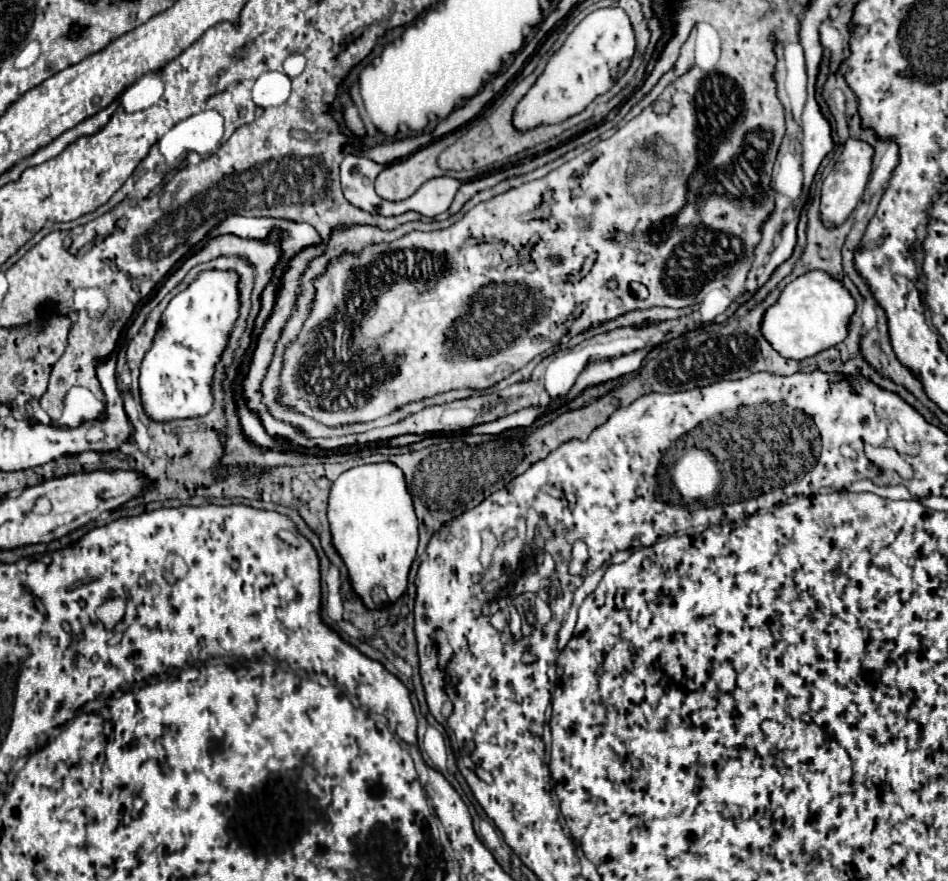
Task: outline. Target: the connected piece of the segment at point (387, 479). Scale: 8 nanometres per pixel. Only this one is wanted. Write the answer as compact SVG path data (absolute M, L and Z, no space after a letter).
M384 462L384 464L364 464L346 470L338 476L338 480L330 488L328 498L328 522L330 522L330 534L332 534L332 546L340 554L350 584L354 592L370 606L370 610L382 610L382 606L376 606L372 592L374 588L384 588L388 596L388 604L396 602L408 588L408 572L416 556L418 546L418 520L412 506L412 496L408 494L404 474L396 464Z

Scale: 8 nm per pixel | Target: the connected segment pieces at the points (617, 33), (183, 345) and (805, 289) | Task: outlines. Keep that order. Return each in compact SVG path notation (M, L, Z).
M600 8L588 14L568 36L564 46L548 60L538 82L520 100L514 126L530 130L540 124L558 124L582 112L596 96L610 90L610 86L624 76L636 48L636 32L630 16L622 8Z
M202 272L184 292L170 300L166 312L162 314L160 330L154 338L152 348L142 360L140 366L140 392L142 404L150 418L154 420L174 420L174 418L194 418L210 412L212 394L210 394L210 380L214 372L214 364L226 346L228 332L238 316L238 290L236 290L238 276L230 272Z
M812 270L796 278L782 290L780 300L764 314L762 332L764 338L784 358L804 360L818 354L820 350L840 344L848 334L848 326L854 312L856 300L846 290L846 286L824 270Z

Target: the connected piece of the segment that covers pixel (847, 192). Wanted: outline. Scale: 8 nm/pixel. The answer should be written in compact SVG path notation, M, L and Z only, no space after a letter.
M848 138L842 156L838 158L836 166L832 168L832 172L826 176L826 180L822 184L820 212L822 212L822 220L826 226L842 224L850 216L850 212L858 206L858 202L864 194L864 188L868 184L868 176L872 170L872 158L874 158L874 148L866 140Z

